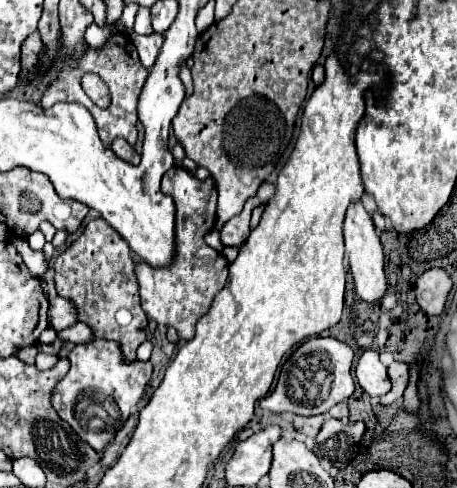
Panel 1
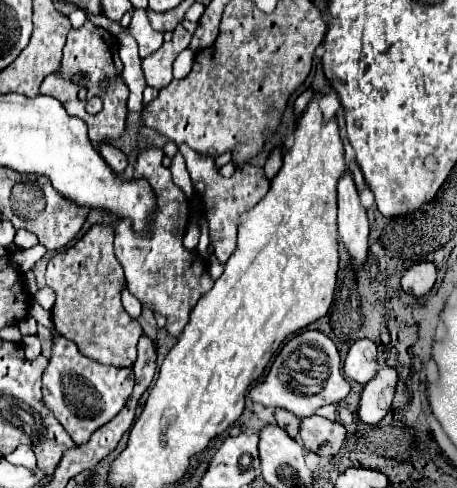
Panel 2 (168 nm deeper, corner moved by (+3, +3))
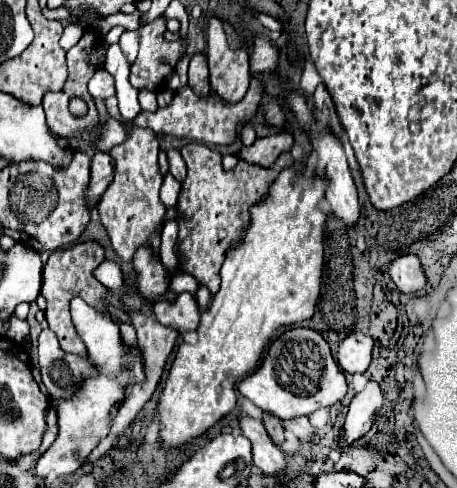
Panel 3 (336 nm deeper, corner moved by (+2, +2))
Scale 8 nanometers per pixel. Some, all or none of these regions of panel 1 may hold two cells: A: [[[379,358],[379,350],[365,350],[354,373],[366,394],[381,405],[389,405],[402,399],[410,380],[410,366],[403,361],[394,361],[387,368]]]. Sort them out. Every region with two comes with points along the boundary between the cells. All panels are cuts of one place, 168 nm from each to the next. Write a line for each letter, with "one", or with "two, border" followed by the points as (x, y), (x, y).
A: two, border (388, 368), (390, 390), (375, 400)

